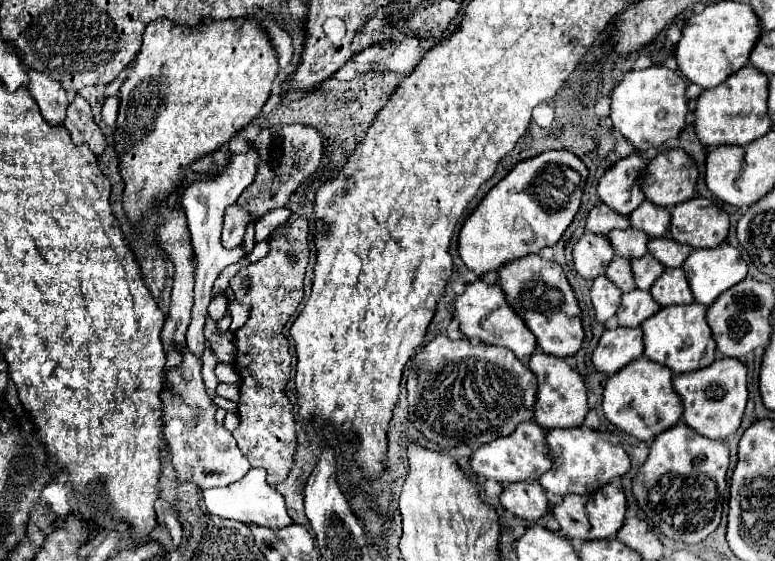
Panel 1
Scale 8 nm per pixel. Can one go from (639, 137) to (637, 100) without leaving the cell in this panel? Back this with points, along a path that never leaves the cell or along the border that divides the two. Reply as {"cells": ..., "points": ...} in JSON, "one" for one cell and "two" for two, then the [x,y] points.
{"cells":"one","points":[[632,119]]}

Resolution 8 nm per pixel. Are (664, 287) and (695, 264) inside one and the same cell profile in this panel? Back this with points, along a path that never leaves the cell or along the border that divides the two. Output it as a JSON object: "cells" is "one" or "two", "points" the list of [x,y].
{"cells":"two","points":[[682,268],[684,270],[684,273],[686,274],[686,277],[688,278],[688,283],[690,284],[690,289],[694,294],[695,302]]}

